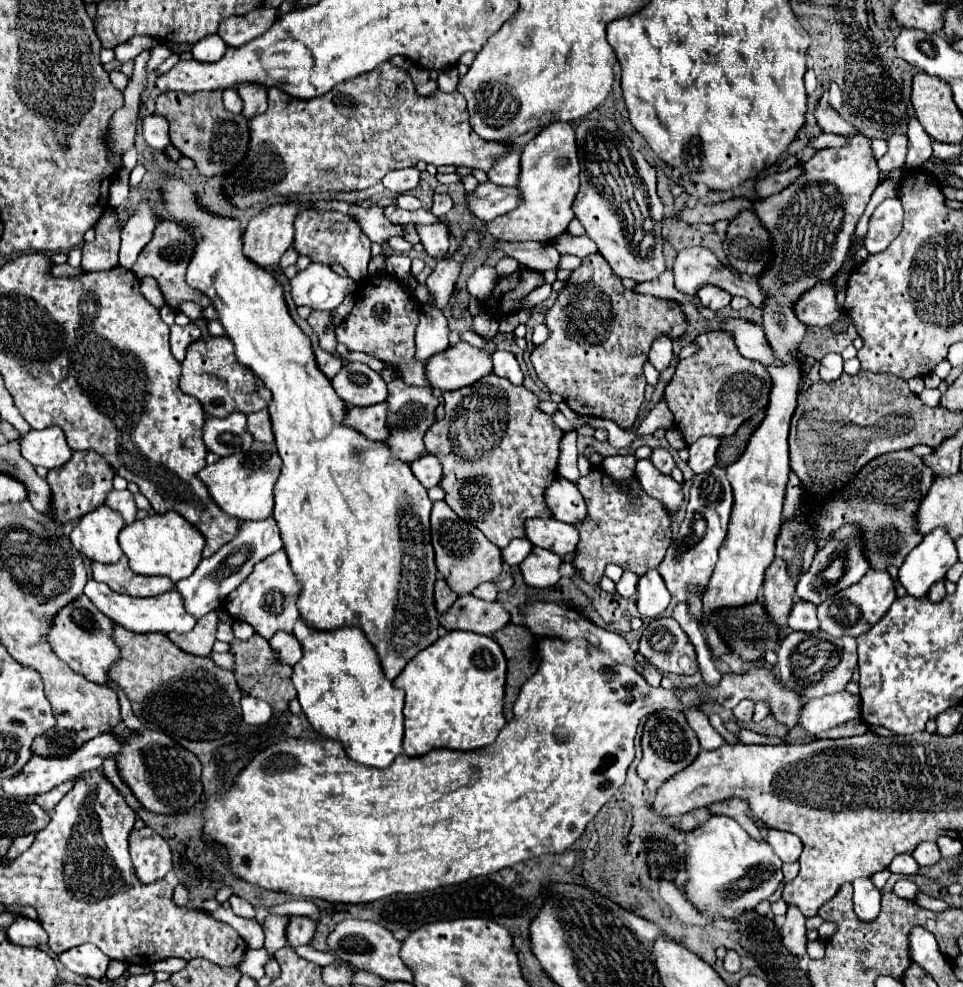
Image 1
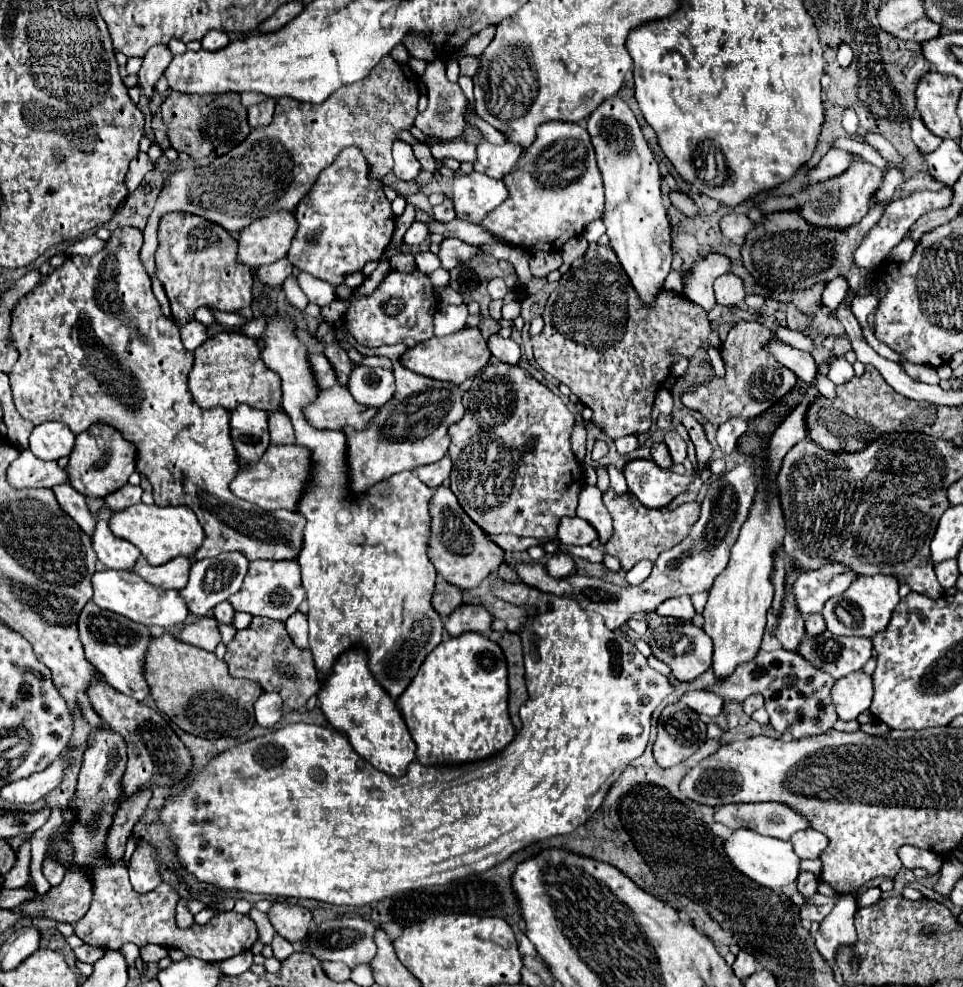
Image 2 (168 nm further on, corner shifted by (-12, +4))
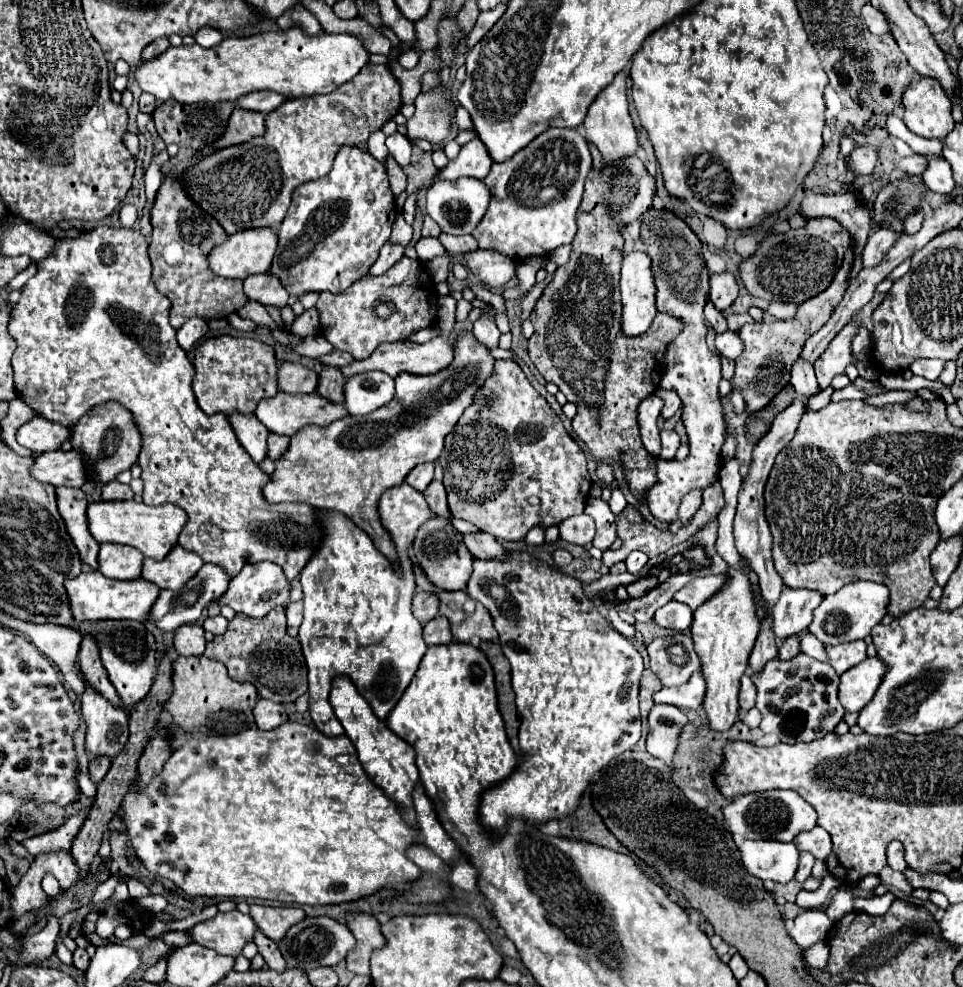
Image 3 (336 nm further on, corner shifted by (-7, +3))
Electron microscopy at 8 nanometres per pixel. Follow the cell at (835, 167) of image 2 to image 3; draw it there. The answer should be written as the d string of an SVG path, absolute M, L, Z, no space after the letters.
M858 146L856 152L852 150L848 158L848 170L854 172L854 176L872 174L874 164L878 160L878 148L880 146Z

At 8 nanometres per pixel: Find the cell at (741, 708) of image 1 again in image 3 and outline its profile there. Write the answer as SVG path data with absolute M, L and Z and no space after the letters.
M744 674L744 676L740 678L740 696L738 696L738 700L740 700L740 710L742 710L742 714L756 704L756 686L754 686L754 682L750 680L748 674Z

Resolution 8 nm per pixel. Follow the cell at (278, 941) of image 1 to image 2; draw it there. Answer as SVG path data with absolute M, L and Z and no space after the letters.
M275 935L275 937L273 937L271 947L273 947L273 953L275 953L275 957L277 957L279 961L283 961L285 957L289 957L289 955L295 951L293 945L291 945L287 939L283 939L281 935Z

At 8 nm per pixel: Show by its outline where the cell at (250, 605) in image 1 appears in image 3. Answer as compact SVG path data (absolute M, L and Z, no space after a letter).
M258 562L258 564L246 564L242 572L230 580L230 586L226 594L218 600L220 606L230 606L236 612L248 614L252 618L262 618L266 616L274 606L282 606L288 602L288 592L294 586L294 582L286 582L286 576L278 566L270 562Z

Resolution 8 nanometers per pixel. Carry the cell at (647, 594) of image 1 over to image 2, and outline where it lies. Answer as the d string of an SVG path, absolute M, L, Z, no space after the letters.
M675 597L675 599L667 599L657 607L659 615L669 615L669 617L677 617L681 621L691 621L695 617L695 609L691 605L689 597Z

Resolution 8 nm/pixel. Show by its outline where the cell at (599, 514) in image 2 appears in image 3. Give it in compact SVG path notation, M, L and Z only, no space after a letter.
M590 498L584 512L590 514L596 522L596 538L592 544L600 550L608 550L616 540L616 518L614 518L610 506L604 500Z

